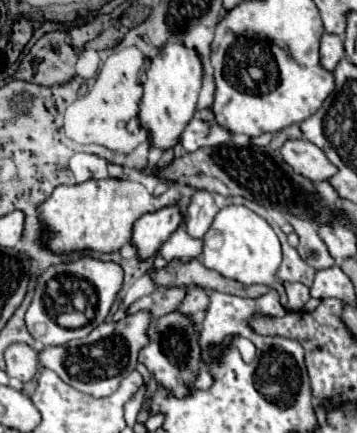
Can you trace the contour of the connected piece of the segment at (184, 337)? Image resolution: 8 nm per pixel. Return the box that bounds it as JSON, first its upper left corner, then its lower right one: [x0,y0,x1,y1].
[138,311,206,399]

